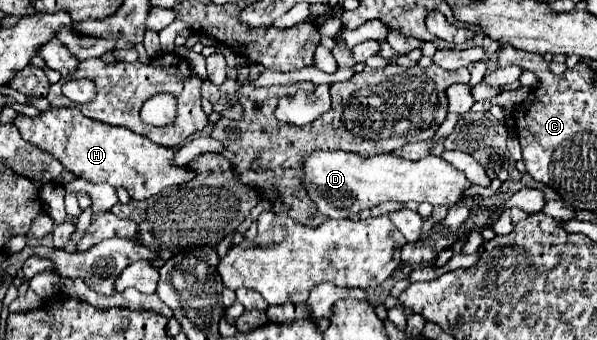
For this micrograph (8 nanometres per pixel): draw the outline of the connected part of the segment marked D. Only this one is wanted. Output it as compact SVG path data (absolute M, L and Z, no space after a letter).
M314 151L304 159L304 185L320 213L330 219L346 219L386 201L428 201L432 205L454 205L462 201L468 179L442 157L433 155L418 161L406 161L396 155L362 159L360 155L346 151Z

